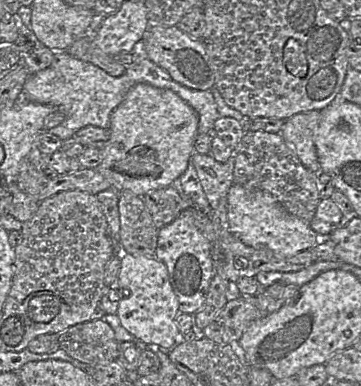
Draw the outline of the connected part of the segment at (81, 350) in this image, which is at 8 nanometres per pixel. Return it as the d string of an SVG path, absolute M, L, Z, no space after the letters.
M102 319L76 324L58 336L59 347L89 366L116 361L119 343L113 329Z

